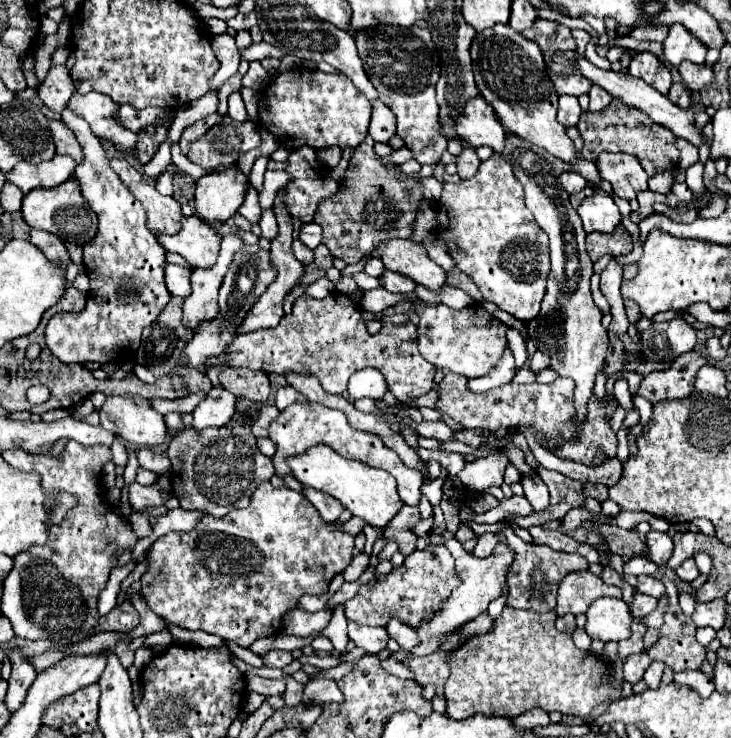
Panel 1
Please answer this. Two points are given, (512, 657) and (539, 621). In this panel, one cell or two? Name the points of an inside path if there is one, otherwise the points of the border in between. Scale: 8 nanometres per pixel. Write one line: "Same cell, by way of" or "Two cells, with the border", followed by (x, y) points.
Same cell, by way of (524, 641)

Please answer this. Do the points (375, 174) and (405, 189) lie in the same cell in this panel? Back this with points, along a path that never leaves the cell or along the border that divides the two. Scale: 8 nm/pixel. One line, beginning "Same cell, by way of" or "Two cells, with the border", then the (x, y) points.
Same cell, by way of (390, 185)

